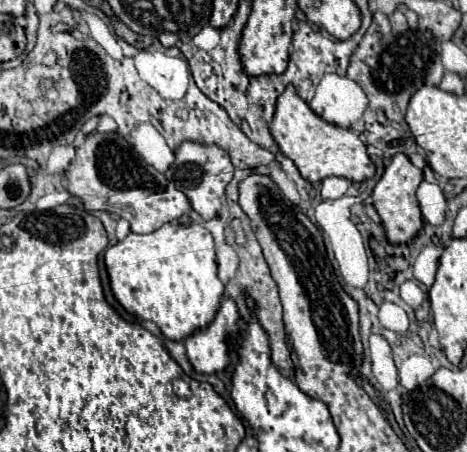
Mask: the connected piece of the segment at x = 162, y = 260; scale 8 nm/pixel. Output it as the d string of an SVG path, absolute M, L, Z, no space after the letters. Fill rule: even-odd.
M182 215L170 223L164 223L150 235L128 233L126 239L106 249L104 255L106 271L110 279L110 289L116 301L136 319L154 321L162 335L172 341L182 341L200 327L206 327L220 305L220 295L224 295L224 285L216 275L214 261L214 241L212 233L204 229L194 217Z

